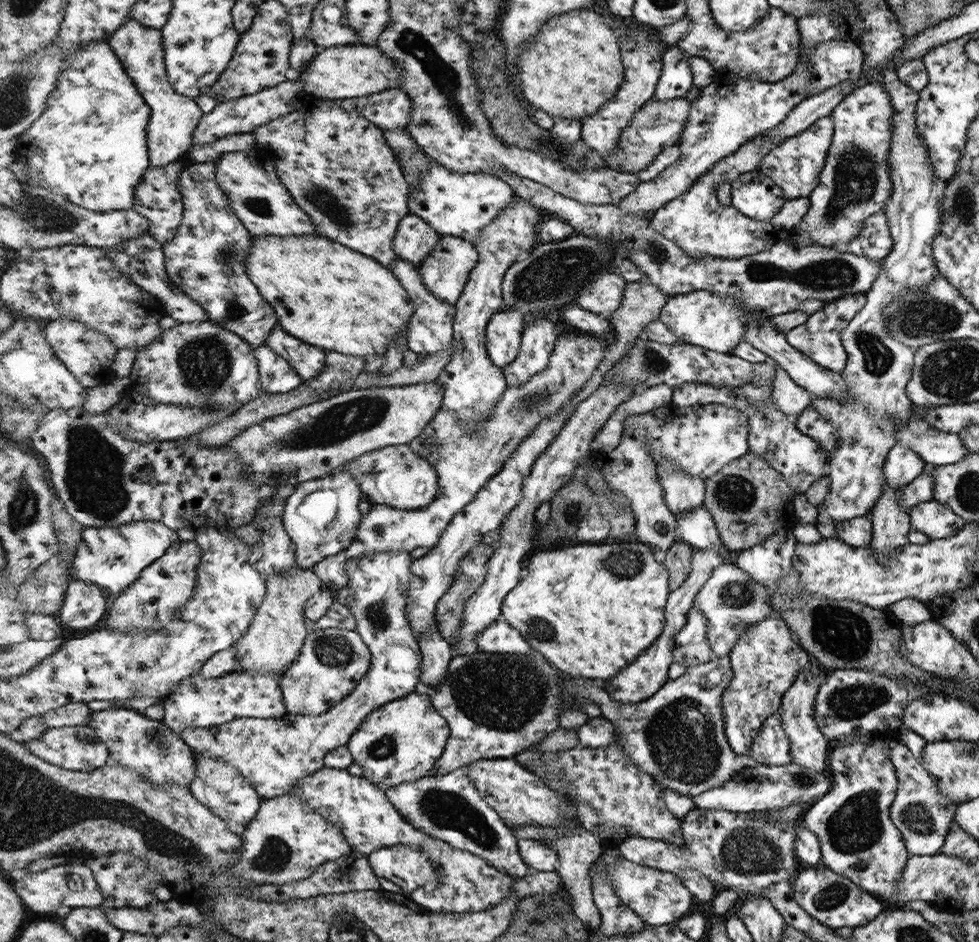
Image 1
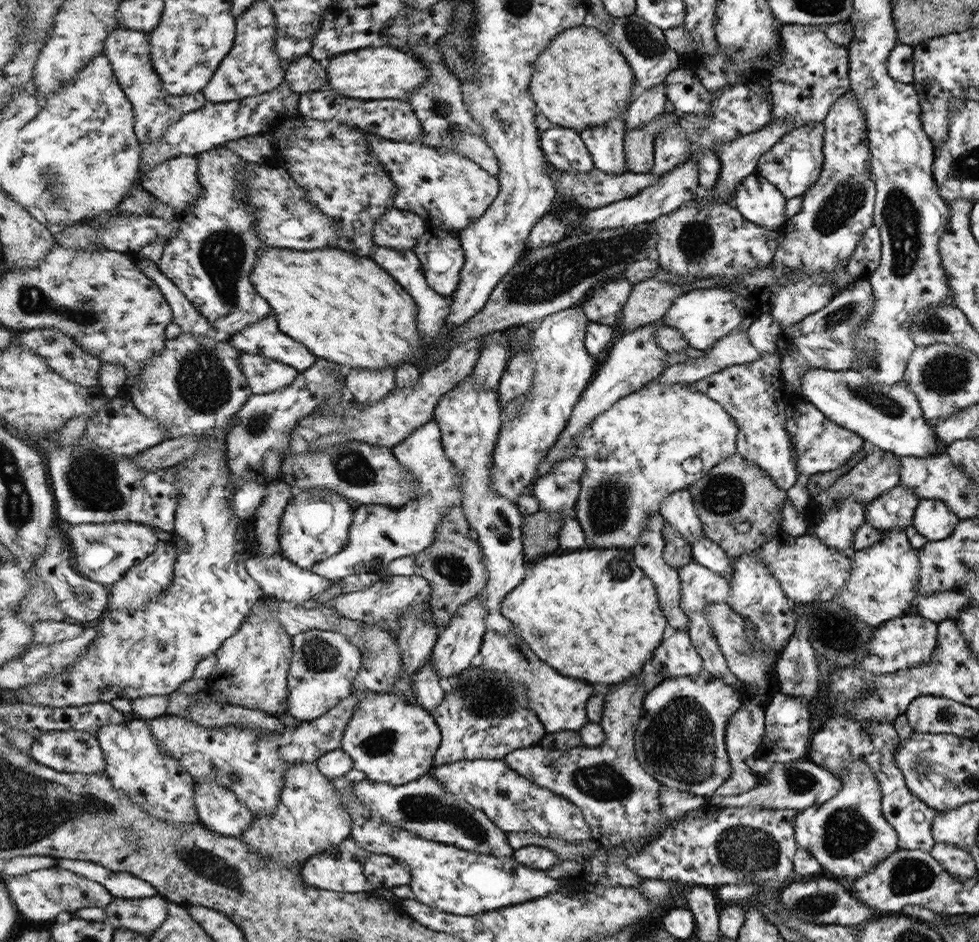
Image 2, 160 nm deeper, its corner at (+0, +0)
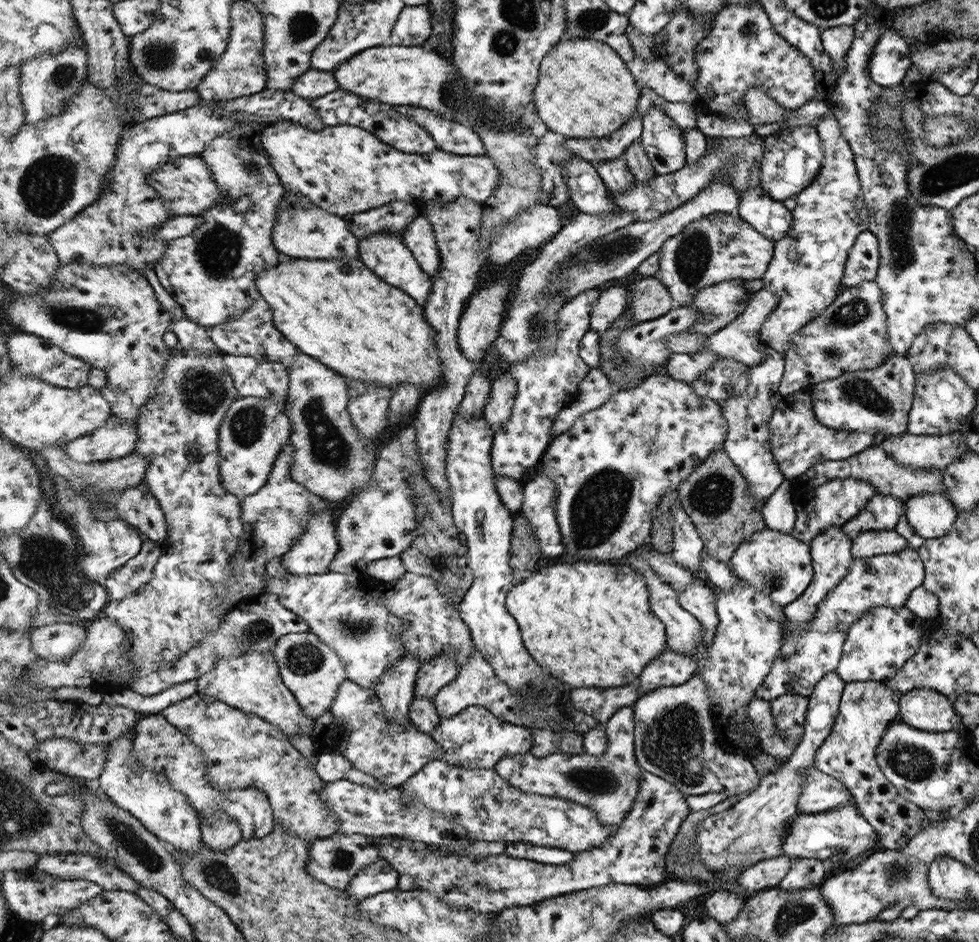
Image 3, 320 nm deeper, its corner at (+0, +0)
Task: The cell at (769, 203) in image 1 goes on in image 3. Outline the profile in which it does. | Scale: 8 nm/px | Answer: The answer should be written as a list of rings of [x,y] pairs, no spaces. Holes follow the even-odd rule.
[[[755,186],[747,190],[745,194],[739,198],[739,207],[735,213],[742,220],[750,223],[760,234],[764,234],[766,238],[773,240],[775,243],[786,236],[786,233],[793,226],[793,213],[786,209],[782,201],[774,199],[762,186]]]

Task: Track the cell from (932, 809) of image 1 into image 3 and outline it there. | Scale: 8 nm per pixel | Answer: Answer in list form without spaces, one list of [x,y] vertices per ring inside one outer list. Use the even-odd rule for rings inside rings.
[[[881,681],[847,683],[841,696],[837,720],[832,732],[815,754],[813,766],[848,787],[858,808],[861,808],[865,818],[873,824],[874,831],[881,836],[881,849],[901,851],[921,833],[926,812],[901,795],[897,787],[889,782],[876,759],[877,748],[885,730],[900,716],[900,698],[899,692]]]

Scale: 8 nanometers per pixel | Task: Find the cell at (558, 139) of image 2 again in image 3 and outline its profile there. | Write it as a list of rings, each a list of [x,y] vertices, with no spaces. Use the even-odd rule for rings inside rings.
[[[571,156],[563,164],[562,174],[569,186],[572,202],[584,214],[617,212],[619,206],[609,197],[603,178],[596,167],[579,156]]]

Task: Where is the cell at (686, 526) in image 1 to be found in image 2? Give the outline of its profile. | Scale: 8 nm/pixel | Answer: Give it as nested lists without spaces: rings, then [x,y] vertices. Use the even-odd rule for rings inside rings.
[[[705,533],[691,545],[691,551],[694,562],[701,563],[702,566],[717,571],[728,579],[731,578],[733,560],[720,548],[719,544],[705,536]]]

